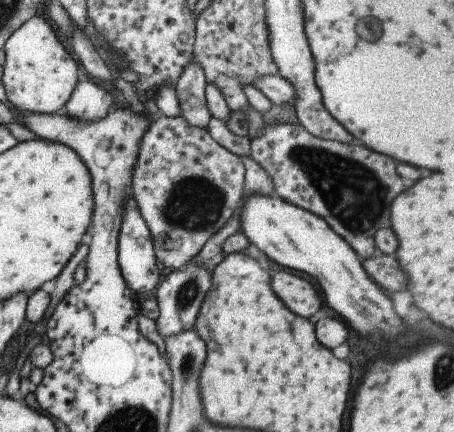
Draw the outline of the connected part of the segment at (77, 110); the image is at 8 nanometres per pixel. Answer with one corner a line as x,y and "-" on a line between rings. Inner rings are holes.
83,79
75,84
63,111
71,120
93,122
93,120
99,120
107,114
112,102
112,96
107,90

